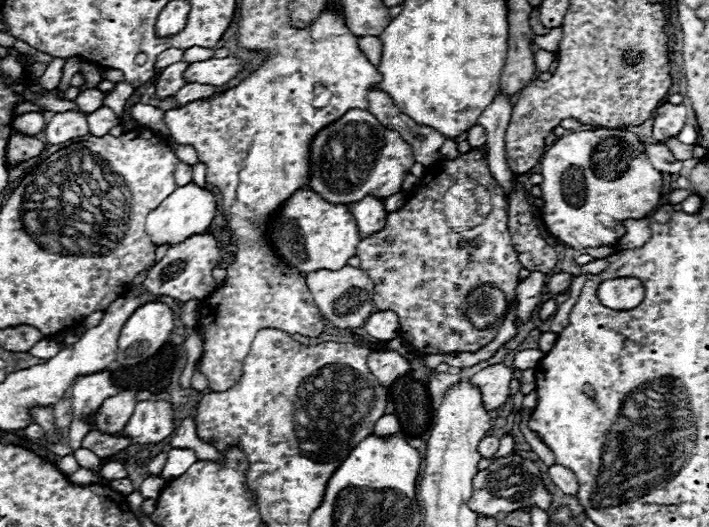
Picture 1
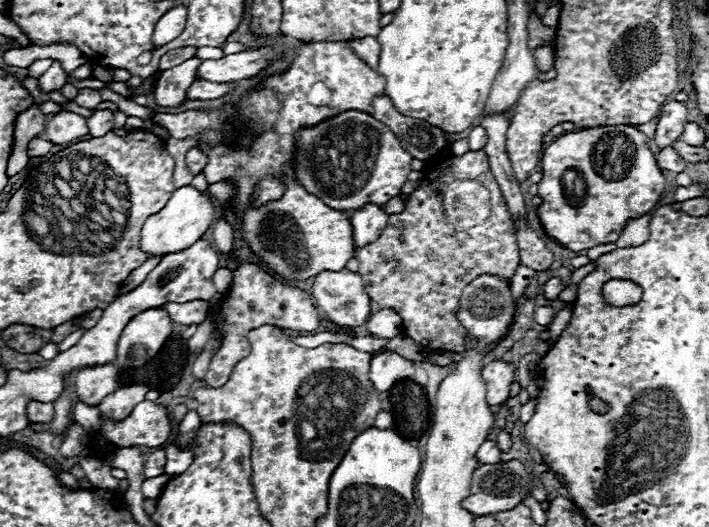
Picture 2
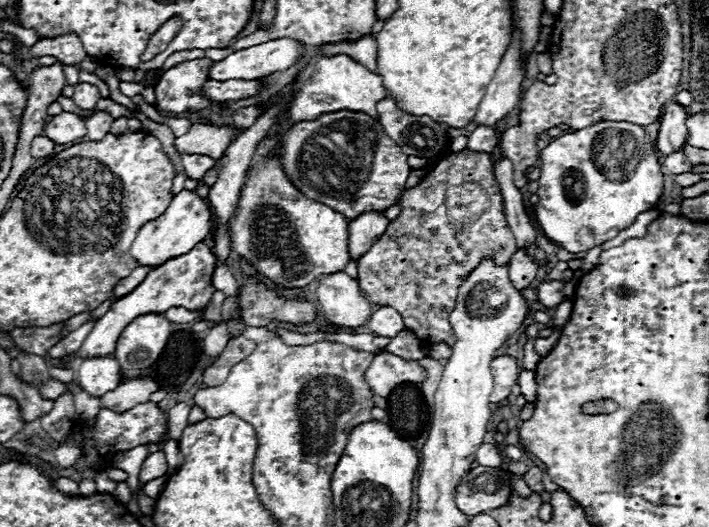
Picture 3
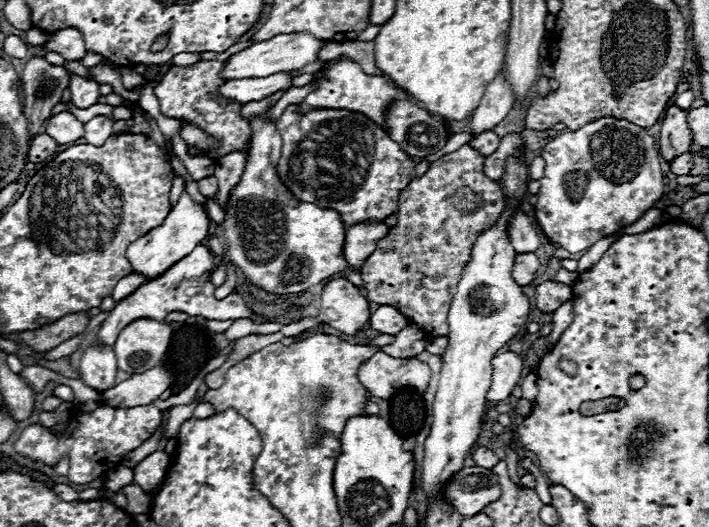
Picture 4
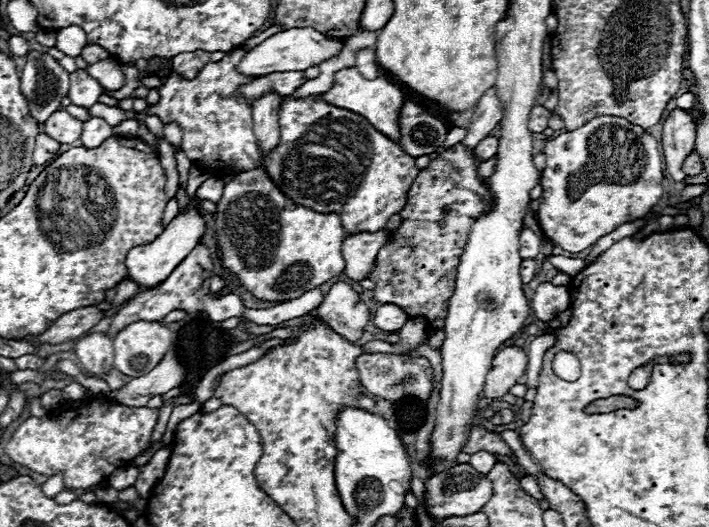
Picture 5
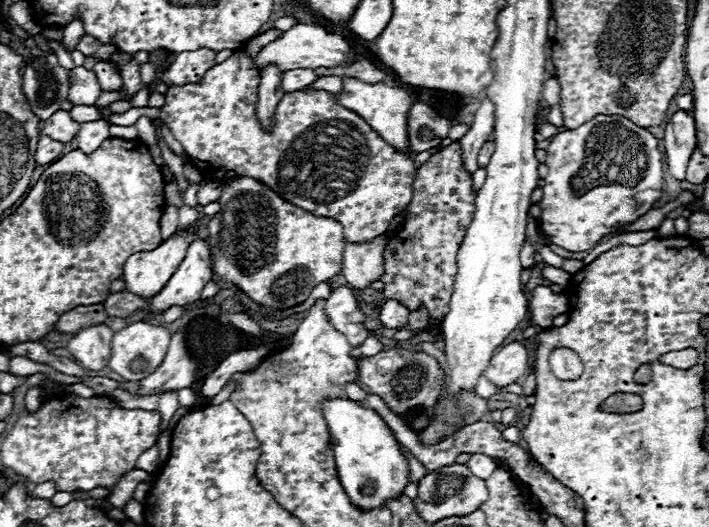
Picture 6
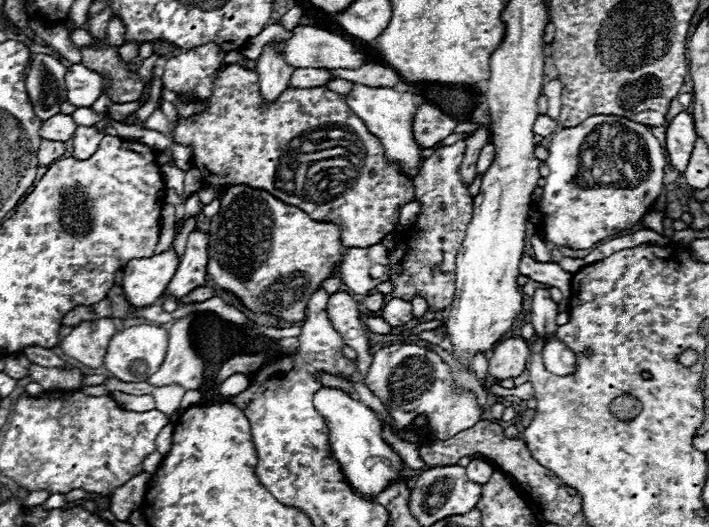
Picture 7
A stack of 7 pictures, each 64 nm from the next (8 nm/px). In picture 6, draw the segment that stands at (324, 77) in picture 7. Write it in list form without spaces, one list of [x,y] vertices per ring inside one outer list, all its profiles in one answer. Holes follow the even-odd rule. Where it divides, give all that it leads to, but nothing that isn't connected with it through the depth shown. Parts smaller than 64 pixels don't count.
[[[298,68],[296,72],[286,72],[282,76],[282,90],[284,90],[284,94],[294,92],[294,90],[302,90],[316,80],[318,80],[318,76],[314,74],[312,68]]]

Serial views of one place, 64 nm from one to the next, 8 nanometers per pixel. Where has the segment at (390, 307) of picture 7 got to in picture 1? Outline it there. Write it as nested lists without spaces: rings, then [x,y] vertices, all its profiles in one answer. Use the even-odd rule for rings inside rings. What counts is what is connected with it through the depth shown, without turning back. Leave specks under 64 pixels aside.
[[[378,310],[370,314],[370,318],[364,324],[364,330],[374,336],[376,340],[392,340],[400,334],[400,322],[398,316],[392,310]]]

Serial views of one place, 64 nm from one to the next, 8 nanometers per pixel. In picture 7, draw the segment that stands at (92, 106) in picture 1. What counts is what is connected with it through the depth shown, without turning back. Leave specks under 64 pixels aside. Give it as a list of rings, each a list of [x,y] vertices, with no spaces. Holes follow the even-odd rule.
[[[84,64],[68,66],[68,102],[76,108],[90,108],[102,94],[102,78]]]

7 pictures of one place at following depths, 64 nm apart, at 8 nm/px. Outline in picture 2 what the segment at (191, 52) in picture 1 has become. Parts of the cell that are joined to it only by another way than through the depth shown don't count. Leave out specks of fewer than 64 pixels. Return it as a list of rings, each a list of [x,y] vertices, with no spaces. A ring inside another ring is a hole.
[[[204,46],[204,48],[198,48],[196,50],[196,56],[200,60],[218,60],[220,56],[224,56],[224,52],[220,48],[212,48],[212,46]]]

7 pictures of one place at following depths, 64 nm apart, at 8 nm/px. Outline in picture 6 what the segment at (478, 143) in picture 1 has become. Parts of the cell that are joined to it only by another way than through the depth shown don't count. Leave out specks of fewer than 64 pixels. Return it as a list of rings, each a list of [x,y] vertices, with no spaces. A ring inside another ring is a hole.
[[[488,140],[488,142],[484,142],[484,146],[482,146],[482,148],[480,148],[480,152],[478,152],[478,166],[480,166],[480,168],[488,166],[488,162],[490,162],[490,158],[492,158],[492,154],[494,154],[494,142],[492,142],[492,140]]]

